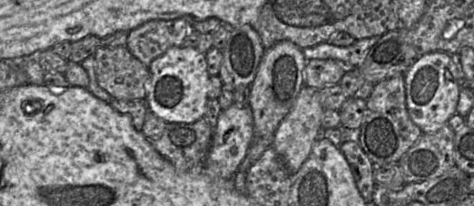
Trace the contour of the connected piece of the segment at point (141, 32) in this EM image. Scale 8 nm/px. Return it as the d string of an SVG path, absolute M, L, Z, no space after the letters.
M183 16L170 20L151 20L143 25L132 29L128 32L126 47L131 54L140 60L147 68L149 68L151 62L164 54L167 49L173 46L182 46L185 37L190 33L194 23L193 17Z

